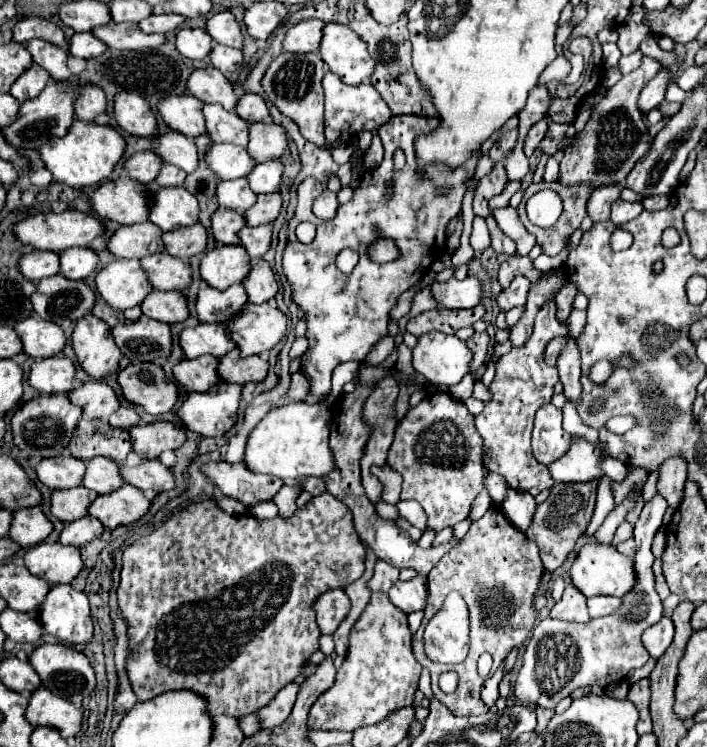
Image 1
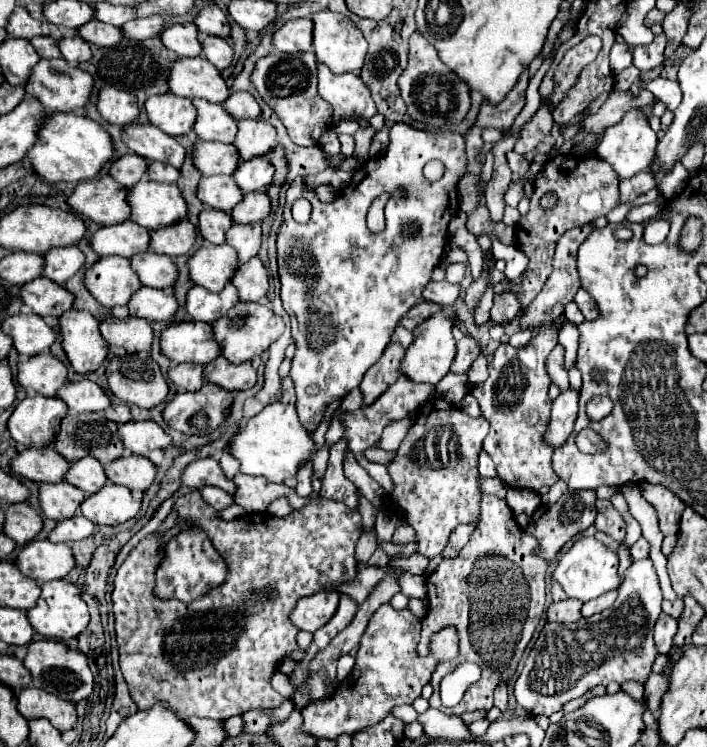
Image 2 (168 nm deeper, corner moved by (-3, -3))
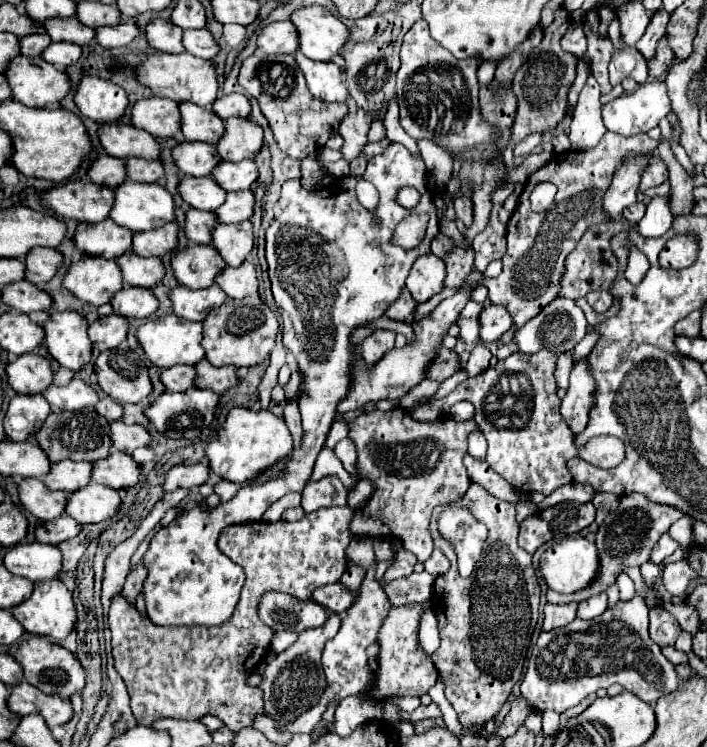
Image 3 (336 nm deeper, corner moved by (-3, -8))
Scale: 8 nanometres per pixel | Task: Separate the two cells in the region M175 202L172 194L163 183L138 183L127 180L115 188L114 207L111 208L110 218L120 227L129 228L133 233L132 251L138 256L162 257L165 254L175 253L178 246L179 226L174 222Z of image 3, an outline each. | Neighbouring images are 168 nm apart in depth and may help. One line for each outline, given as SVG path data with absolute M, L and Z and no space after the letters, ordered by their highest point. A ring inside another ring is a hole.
M126 179L115 188L114 207L111 208L110 218L133 233L146 232L174 222L174 209L173 196L163 183L138 183Z
M176 222L164 224L155 230L134 233L132 251L143 257L173 254L179 248L178 233L179 226Z

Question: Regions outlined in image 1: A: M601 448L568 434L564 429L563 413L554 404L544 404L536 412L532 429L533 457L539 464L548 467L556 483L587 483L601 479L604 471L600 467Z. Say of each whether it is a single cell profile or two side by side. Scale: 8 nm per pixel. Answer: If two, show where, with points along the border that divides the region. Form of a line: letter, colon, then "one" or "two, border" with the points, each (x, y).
A: two, border (573, 436), (570, 446), (565, 453), (548, 467)

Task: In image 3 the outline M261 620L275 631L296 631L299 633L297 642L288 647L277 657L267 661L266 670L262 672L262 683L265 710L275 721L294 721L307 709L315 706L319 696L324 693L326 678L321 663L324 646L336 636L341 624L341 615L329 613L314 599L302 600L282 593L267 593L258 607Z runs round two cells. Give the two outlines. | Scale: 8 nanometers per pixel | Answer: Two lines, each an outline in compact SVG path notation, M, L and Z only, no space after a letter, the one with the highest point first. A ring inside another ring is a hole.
M267 593L258 607L261 620L275 631L314 629L326 623L329 611L314 599L302 600L282 593Z
M329 613L326 623L314 629L306 629L299 633L297 642L288 647L277 657L267 661L266 670L262 672L262 683L259 688L263 690L265 710L275 721L294 721L307 709L315 706L319 696L324 693L326 678L321 663L324 646L336 636L342 624L341 615Z

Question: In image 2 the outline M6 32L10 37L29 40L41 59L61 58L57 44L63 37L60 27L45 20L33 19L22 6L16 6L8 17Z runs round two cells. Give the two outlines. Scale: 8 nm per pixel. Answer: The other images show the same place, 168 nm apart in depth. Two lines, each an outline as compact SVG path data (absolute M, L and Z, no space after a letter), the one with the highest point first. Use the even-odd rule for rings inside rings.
M16 6L8 17L6 32L10 37L27 40L37 38L37 36L48 36L58 42L63 37L58 25L33 19L27 9L22 6Z
M37 36L37 38L29 39L29 42L41 59L61 58L61 53L55 39L48 36Z

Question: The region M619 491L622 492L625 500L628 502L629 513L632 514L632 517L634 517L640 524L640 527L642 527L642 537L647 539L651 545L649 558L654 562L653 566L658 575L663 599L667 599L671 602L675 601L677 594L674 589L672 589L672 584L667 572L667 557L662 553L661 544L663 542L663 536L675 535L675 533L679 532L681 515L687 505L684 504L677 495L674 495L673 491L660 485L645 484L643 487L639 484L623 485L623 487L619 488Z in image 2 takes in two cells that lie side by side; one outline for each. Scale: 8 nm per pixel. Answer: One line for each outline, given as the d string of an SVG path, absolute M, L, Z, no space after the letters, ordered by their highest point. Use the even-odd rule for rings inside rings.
M639 484L623 485L623 487L619 488L619 491L622 492L628 502L629 513L642 527L642 537L647 539L651 545L649 558L654 562L653 566L658 575L663 599L672 602L677 599L677 594L672 589L668 576L667 557L663 555L661 550L663 533L659 531L656 511L651 508L650 503L645 502L644 497L641 495L641 488Z
M645 484L641 495L656 511L659 531L663 536L679 532L681 515L687 505L673 491L664 486Z

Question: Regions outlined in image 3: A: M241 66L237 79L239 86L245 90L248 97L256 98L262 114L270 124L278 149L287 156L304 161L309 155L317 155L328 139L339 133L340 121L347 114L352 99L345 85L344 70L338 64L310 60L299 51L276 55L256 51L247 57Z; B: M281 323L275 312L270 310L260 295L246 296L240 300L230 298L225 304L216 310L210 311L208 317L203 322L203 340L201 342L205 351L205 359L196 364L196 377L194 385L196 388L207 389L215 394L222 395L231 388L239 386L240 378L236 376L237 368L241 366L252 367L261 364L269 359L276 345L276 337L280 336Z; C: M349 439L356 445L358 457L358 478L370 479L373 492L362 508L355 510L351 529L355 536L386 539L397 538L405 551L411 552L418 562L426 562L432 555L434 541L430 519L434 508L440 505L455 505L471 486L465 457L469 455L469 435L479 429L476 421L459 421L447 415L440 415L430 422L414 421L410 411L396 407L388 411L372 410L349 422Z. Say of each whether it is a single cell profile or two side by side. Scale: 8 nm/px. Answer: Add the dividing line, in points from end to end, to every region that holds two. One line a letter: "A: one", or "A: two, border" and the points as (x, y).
A: two, border (293, 54), (312, 94), (327, 102), (349, 104)
B: two, border (205, 359), (215, 366), (234, 366), (236, 368)
C: one

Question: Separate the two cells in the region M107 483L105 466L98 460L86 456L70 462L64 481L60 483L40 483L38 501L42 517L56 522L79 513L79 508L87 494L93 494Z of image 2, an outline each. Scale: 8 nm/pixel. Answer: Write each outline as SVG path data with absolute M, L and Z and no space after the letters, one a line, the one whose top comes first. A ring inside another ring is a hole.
M86 456L70 462L70 468L64 474L64 480L78 487L85 495L93 494L107 483L105 466L102 466L98 460Z
M40 483L38 486L38 501L42 517L47 517L56 522L79 513L84 492L70 483Z

